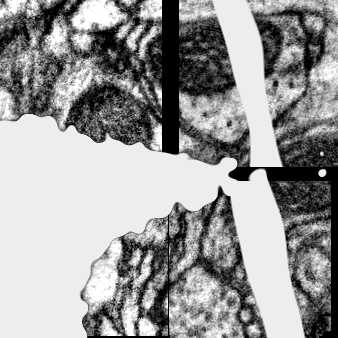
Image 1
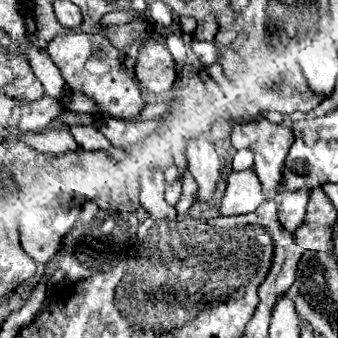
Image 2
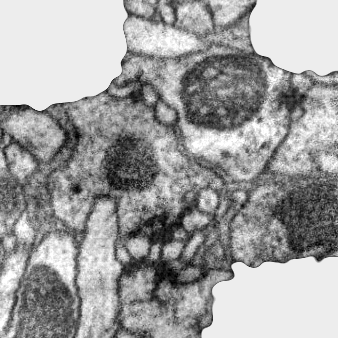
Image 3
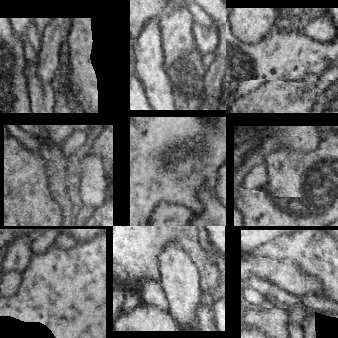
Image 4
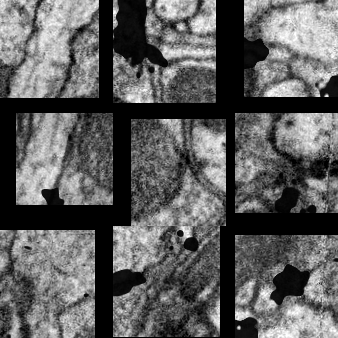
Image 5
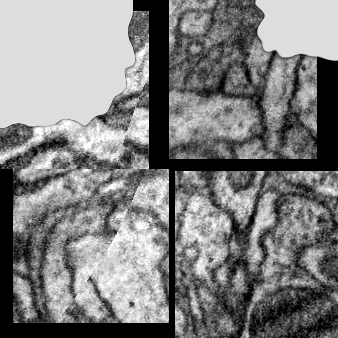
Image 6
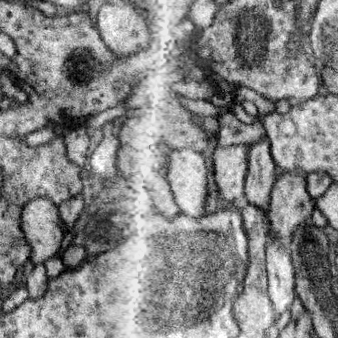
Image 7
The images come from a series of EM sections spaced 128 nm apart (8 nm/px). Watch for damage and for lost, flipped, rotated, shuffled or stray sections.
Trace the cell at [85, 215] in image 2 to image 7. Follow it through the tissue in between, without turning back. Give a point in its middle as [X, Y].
[37, 281]

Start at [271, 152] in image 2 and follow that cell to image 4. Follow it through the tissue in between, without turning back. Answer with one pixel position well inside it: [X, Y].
[148, 55]

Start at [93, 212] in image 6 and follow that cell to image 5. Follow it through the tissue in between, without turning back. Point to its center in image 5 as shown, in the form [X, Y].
[198, 94]

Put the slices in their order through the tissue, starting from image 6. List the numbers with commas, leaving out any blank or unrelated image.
6, 5, 1, 3, 4, 7, 2

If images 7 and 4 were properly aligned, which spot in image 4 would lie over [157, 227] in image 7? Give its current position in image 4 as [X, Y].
[143, 301]

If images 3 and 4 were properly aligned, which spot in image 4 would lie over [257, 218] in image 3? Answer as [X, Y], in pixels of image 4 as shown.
[32, 196]

